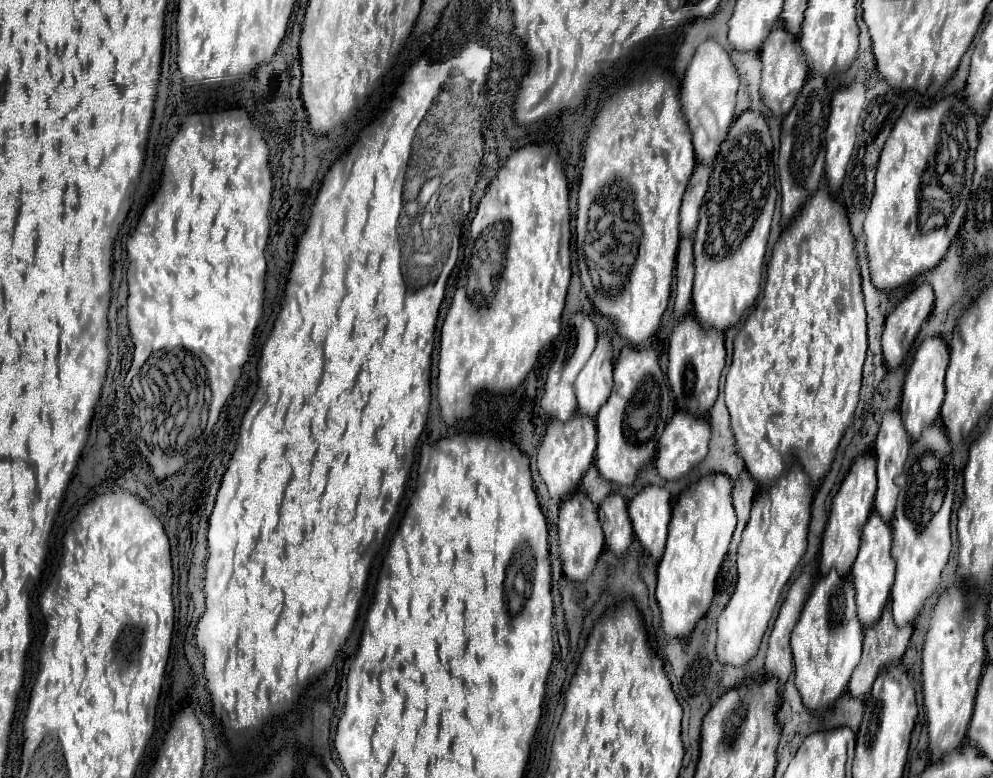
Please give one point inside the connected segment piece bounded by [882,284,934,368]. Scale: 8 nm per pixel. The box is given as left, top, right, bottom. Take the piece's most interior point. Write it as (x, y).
(904, 322)

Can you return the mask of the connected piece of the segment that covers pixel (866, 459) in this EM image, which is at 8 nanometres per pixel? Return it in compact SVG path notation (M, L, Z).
M866 454L852 464L838 494L834 496L830 518L828 518L828 524L824 530L824 538L822 538L822 550L820 550L822 576L826 576L832 568L836 568L840 576L848 576L848 572L856 560L858 548L860 548L862 526L866 524L866 520L874 508L874 494L876 494L876 460L870 454Z

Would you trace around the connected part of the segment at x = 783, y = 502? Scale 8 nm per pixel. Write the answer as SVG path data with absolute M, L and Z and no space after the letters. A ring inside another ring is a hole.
M790 468L774 488L756 500L738 546L738 582L726 608L718 618L716 656L722 664L744 666L756 656L782 590L806 552L810 504L814 490L802 468Z

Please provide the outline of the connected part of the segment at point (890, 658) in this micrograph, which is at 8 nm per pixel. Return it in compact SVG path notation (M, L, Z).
M888 604L888 606L884 608L884 612L882 612L882 618L880 618L874 626L870 626L870 628L864 630L864 654L862 654L862 662L860 662L858 668L854 670L854 676L852 676L852 680L850 680L848 692L850 692L854 698L864 700L864 698L870 694L870 688L872 688L872 684L874 684L878 672L880 672L884 666L892 664L892 662L898 662L898 660L904 656L910 636L912 636L912 628L910 628L910 626L898 628L898 626L894 624L892 608L890 608L890 604Z

